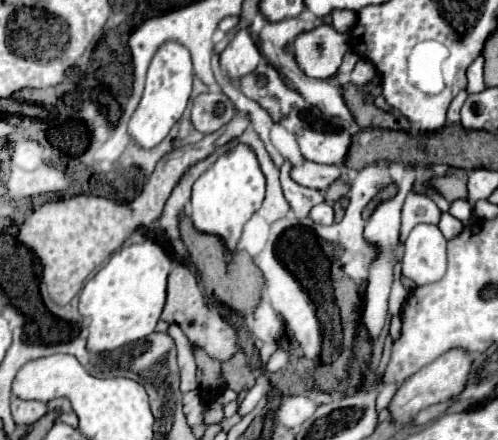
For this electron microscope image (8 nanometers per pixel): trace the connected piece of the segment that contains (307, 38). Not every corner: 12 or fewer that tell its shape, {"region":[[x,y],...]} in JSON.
{"region":[[331,24],[297,34],[291,50],[305,76],[329,80],[349,50]]}

